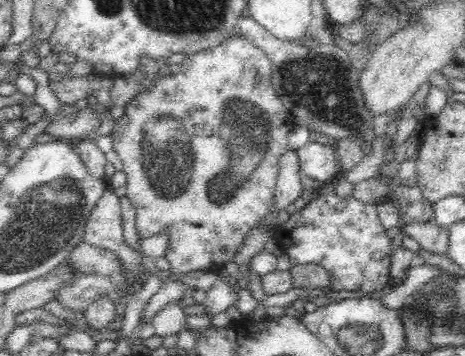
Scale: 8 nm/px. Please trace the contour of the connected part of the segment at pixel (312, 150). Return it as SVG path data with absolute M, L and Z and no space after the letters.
M316 141L307 142L296 150L299 156L299 168L302 176L320 181L321 185L338 176L337 155L335 146L331 143Z

